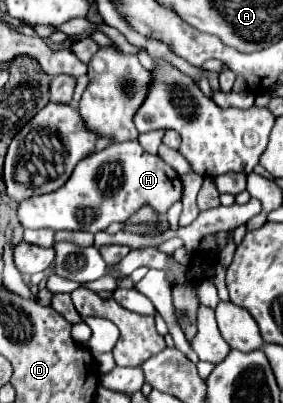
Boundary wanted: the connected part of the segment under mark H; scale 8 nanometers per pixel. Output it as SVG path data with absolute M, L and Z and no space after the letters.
M139 142L111 144L91 158L81 160L71 178L59 190L19 202L17 220L23 228L31 230L51 228L95 234L113 222L125 222L143 204L151 204L163 216L175 202L181 200L181 188L179 174L159 156L145 152Z

